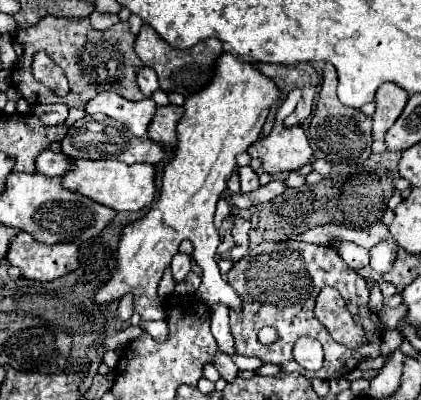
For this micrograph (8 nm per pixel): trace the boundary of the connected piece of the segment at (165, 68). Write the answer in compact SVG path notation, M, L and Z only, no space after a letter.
M144 25L142 31L138 33L134 47L136 47L136 53L142 59L142 63L150 65L156 71L156 75L160 79L160 89L162 91L178 91L184 97L194 93L194 89L200 89L202 85L206 85L206 81L212 75L214 59L222 53L222 43L218 39L204 39L188 51L186 49L174 49L164 39L160 39L158 33L154 29L150 29L148 25Z

